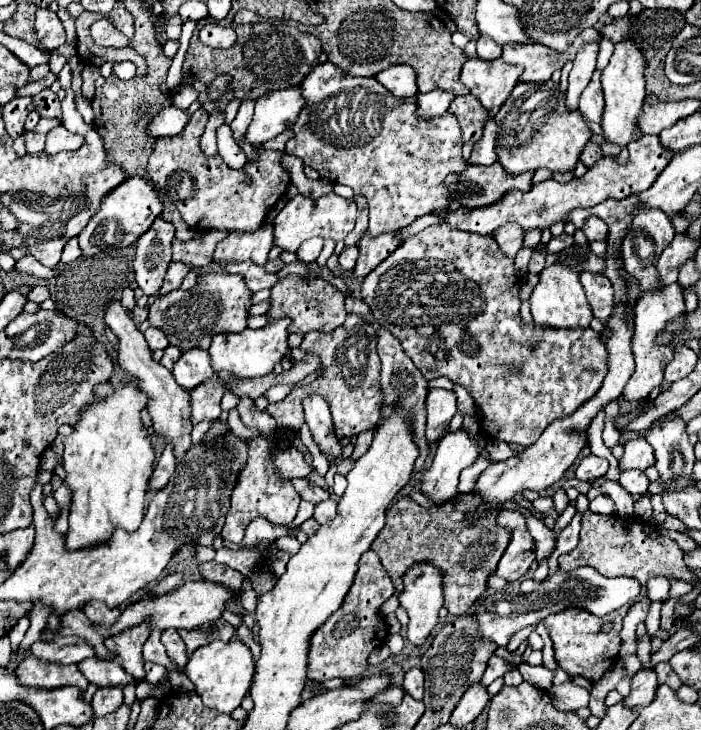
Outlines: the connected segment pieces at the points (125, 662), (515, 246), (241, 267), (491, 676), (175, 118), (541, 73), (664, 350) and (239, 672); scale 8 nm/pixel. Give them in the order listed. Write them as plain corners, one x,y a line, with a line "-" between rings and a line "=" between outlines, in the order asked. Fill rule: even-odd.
141,624
141,628
129,628
129,632
119,632
117,636
109,636
105,640
105,646
115,652
121,660
121,666
137,680
141,682
145,678
145,670
143,670
143,658
141,658
141,648
145,644
145,640
149,638
149,632
153,628
145,628
145,624
=
507,224
505,228
501,226
501,230
497,230
497,234
493,234
493,238
497,240
499,248
501,248
507,256
515,258
515,254
517,254
519,248
521,248
521,242
523,242
523,230
519,230
517,224
515,224
515,226
513,226
513,224
=
243,262
243,264
227,264
223,266
229,274
239,274
245,278
245,284
251,292
259,292
265,288
273,288
273,284
279,280
277,274
267,274
263,266
257,266
253,262
=
493,654
488,661
488,666
481,679
481,683
483,686
488,687
491,682
499,677
503,677
513,667
513,665
506,663
502,658
=
163,108
151,122
149,122
149,136
153,138
163,138
163,136
175,136
183,130
187,124
187,112
179,108
=
595,28
581,32
567,52
555,52
541,44
505,44
501,58
507,64
523,66
521,82
547,82
555,70
561,70
565,62
573,60
577,50
587,42
599,42
601,34
=
679,282
663,286
661,292
643,292
641,298
637,300
635,306
635,332
633,332
633,358
635,358
635,372
631,376
631,380
627,382
625,390
623,390
623,398
627,400
645,400
649,396
649,392
659,386
663,382
663,370
665,364
669,364
669,360
673,358
675,352
675,344
657,344
657,336
661,336
661,332
665,330
665,324
669,324
669,320
681,318
685,316
685,300
683,300
683,286
=
213,640
211,644
201,646
197,648
197,652
191,654
189,662
185,664
185,676
193,682
195,692
201,696
207,708
231,714
251,688
251,678
253,678
251,650
241,640
231,640
231,642

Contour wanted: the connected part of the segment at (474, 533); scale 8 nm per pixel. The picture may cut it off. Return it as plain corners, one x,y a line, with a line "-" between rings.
457,494
437,508
423,508
413,498
403,496
387,510
387,522
373,540
371,550
379,554
397,591
403,590
401,578
409,566
413,566
415,556
431,556
431,562
445,572
443,590
449,614
463,616
473,608
485,590
485,578
495,572
511,536
505,528
497,526
497,512
489,512
489,516
483,516
477,524
465,522
465,514
477,508
479,502
479,496

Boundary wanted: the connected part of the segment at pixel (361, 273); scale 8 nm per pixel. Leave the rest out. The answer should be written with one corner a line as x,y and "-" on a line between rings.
393,232
389,234
381,234
377,238
369,238
363,236
359,240
359,260
357,266
353,270
353,274
357,278
365,278
373,268
377,268
377,264
381,264
401,242
395,238

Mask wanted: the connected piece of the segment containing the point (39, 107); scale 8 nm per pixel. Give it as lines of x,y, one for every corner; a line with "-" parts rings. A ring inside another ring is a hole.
45,88
43,92
35,94
33,96
33,110
41,116
41,118
61,118
61,104
59,104
59,98
53,90

